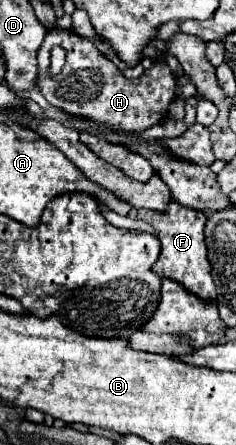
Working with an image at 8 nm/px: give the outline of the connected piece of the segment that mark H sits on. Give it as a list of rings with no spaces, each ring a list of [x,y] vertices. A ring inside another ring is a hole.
[[[51,29],[37,53],[39,61],[39,89],[45,95],[45,99],[57,107],[59,111],[71,115],[71,117],[83,117],[91,119],[99,125],[105,125],[115,131],[143,131],[157,123],[161,123],[167,117],[169,103],[175,99],[175,77],[161,59],[159,63],[153,63],[149,71],[145,71],[139,79],[125,79],[121,71],[97,51],[97,47],[71,31],[59,31]],[[53,45],[59,45],[67,53],[65,67],[59,75],[51,75],[51,49]]]

